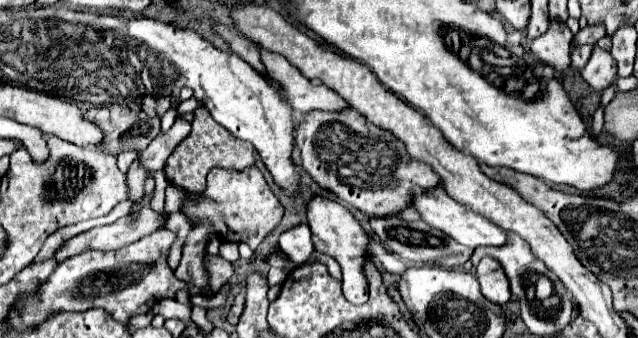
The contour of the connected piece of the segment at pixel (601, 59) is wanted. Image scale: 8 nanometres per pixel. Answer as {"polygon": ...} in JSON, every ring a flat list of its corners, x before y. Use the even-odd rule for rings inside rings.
{"polygon":[[594,46,594,52,586,64,586,68,582,70,582,78,596,90,596,92,604,92,608,86,616,84,618,80,618,70,616,70,616,62,610,56,610,52,600,50,598,46]]}

